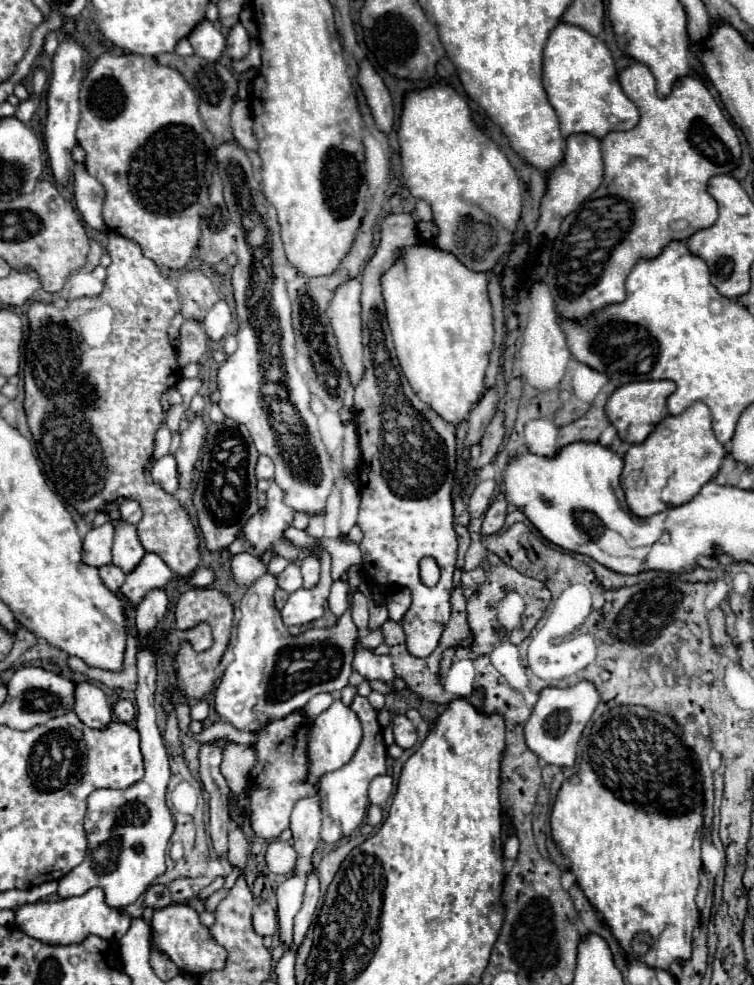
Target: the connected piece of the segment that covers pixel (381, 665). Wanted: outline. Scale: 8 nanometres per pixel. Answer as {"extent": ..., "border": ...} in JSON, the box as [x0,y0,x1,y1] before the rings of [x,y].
{"extent":[353,642,395,680],"border":[[[357,642],[353,652],[353,670],[357,670],[365,680],[391,680],[395,676],[389,656],[377,656],[375,650],[365,648],[361,642]]]}

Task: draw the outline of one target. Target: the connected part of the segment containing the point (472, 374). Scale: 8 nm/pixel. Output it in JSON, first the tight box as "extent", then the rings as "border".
{"extent":[381,242,493,424],"border":[[[417,242],[413,248],[405,248],[405,252],[397,256],[397,264],[381,276],[381,288],[395,352],[413,392],[443,420],[451,424],[465,420],[471,412],[471,404],[477,402],[483,390],[489,352],[493,348],[493,314],[487,296],[487,276],[465,268],[461,260],[437,248],[433,242]]]}

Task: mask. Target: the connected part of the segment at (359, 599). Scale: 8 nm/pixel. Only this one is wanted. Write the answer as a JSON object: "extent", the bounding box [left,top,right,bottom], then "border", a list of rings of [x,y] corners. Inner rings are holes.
{"extent":[353,590,369,630],"border":[[[359,590],[353,594],[353,622],[357,624],[359,630],[367,630],[369,628],[367,600],[365,600],[365,596]]]}

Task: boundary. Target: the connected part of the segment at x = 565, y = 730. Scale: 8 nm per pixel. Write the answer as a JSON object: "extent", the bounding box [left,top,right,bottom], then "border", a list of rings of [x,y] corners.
{"extent":[525,682,599,768],"border":[[[579,682],[573,688],[543,688],[525,724],[525,742],[529,744],[529,750],[547,764],[555,764],[559,768],[573,766],[577,756],[577,742],[597,704],[599,694],[591,682]]]}

